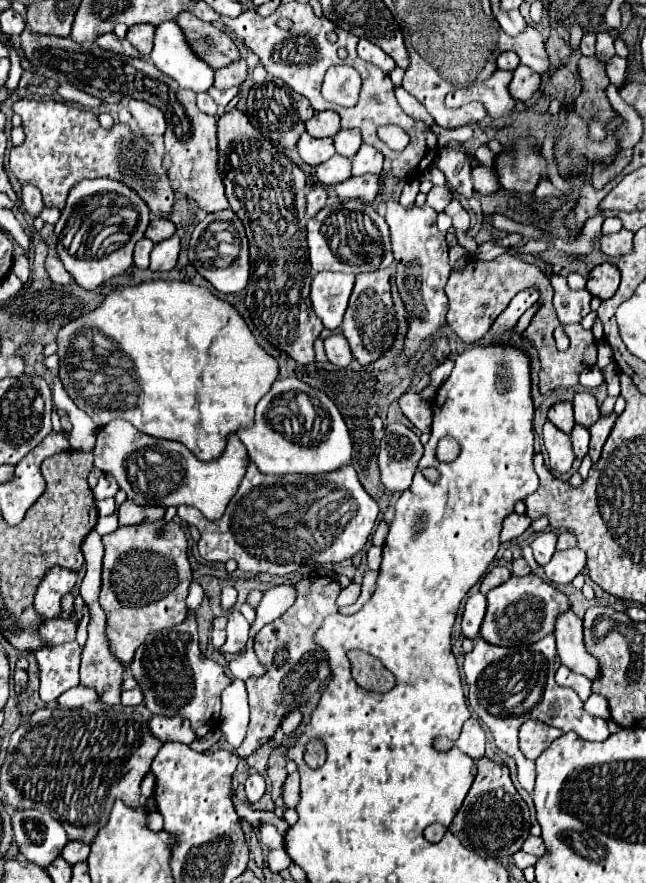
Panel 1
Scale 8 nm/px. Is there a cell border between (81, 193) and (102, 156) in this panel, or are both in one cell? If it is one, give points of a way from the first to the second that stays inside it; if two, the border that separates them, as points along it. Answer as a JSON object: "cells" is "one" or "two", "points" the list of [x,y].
{"cells":"two","points":[[61,211],[65,208],[69,191],[78,182],[85,179],[111,178],[113,181],[122,182],[129,189],[135,190],[136,194],[142,198]]}

